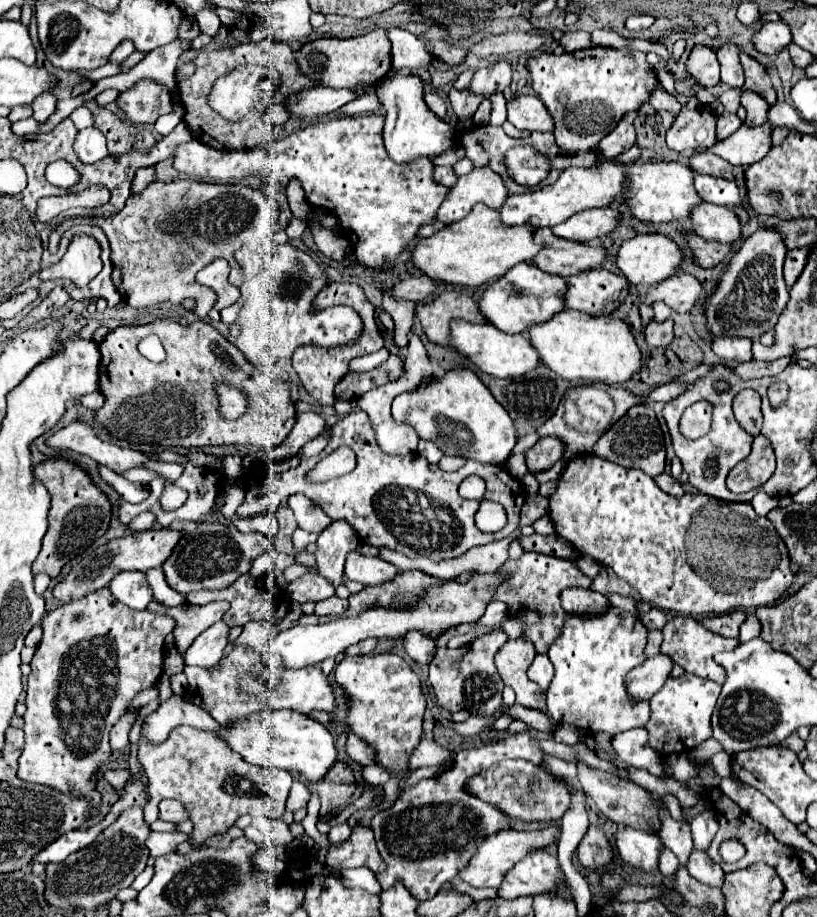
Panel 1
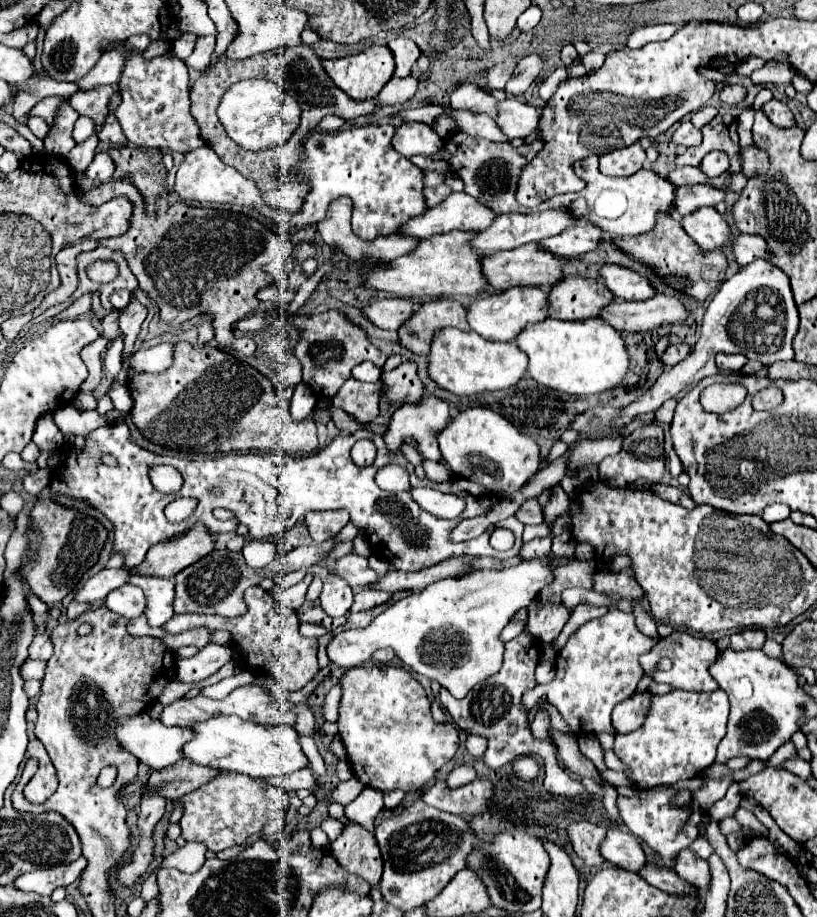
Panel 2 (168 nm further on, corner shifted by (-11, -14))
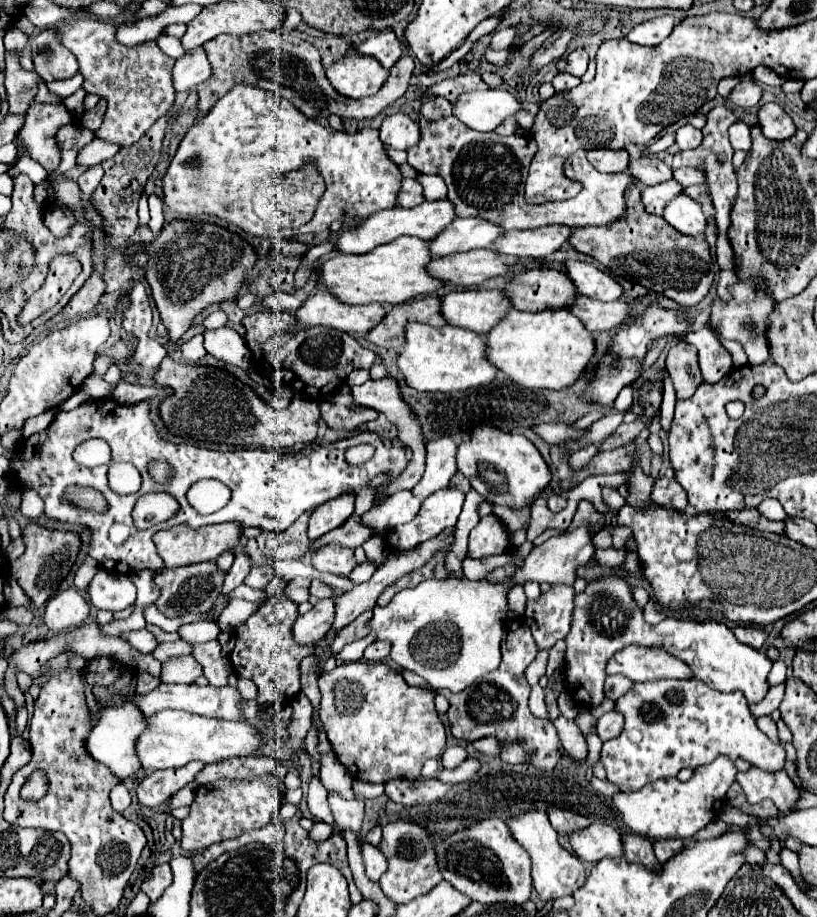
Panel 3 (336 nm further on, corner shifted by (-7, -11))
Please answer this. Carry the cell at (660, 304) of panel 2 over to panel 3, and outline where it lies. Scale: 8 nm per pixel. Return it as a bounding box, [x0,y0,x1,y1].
[567,295,629,333]

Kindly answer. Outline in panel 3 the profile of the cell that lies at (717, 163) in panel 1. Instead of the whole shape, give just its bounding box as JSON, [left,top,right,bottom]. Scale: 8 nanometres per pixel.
[627,155,671,185]

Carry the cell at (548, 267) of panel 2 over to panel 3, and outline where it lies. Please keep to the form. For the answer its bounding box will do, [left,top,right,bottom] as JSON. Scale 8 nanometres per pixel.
[427,249,509,287]

